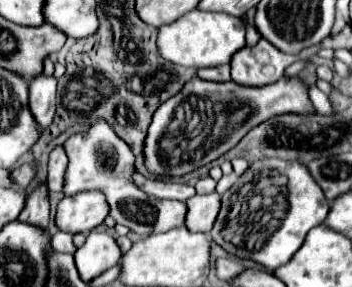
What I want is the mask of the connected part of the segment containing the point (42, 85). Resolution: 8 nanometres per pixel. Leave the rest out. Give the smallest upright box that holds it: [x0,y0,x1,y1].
[29,73,57,127]

